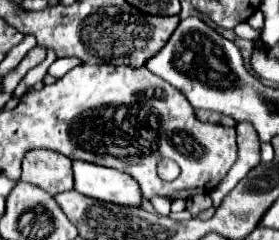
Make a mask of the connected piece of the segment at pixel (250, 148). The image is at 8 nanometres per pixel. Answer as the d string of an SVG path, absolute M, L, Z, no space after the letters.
M238 122L238 124L236 124L236 138L238 138L238 160L236 160L236 164L230 168L228 176L224 176L224 180L210 192L210 198L212 198L214 206L218 206L218 204L222 202L222 198L224 198L252 168L256 168L256 164L260 164L260 140L258 140L256 130L252 128L252 124Z

